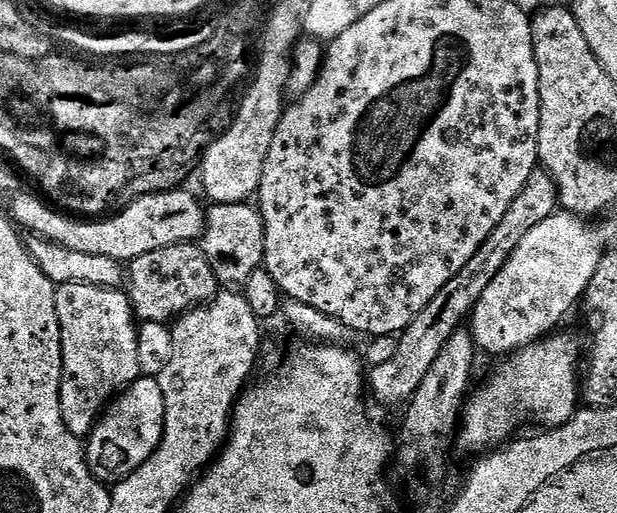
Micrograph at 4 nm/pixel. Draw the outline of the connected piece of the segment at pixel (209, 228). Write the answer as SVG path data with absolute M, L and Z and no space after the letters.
M245 202L240 204L215 204L207 209L204 221L204 234L202 247L206 258L211 260L213 265L221 266L222 280L228 286L243 286L254 274L254 270L261 268L264 262L264 243L266 242L266 230L264 219L259 207Z

